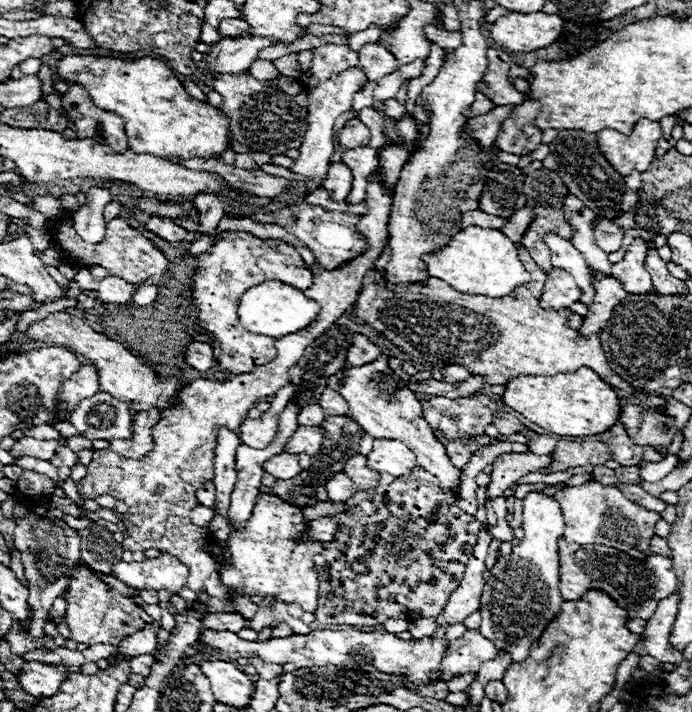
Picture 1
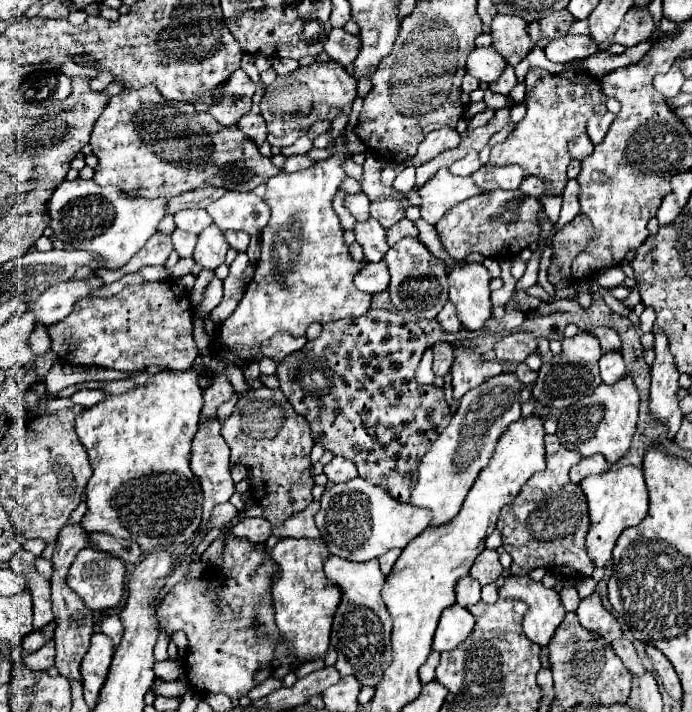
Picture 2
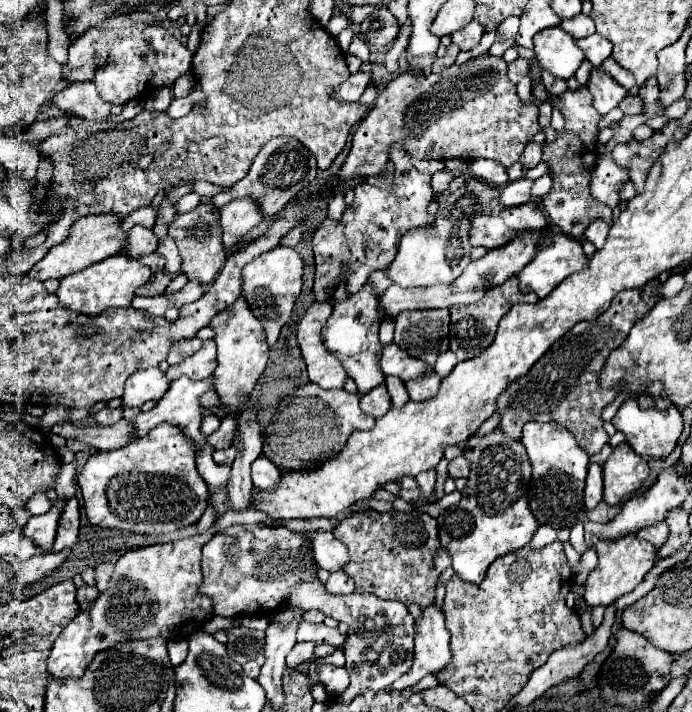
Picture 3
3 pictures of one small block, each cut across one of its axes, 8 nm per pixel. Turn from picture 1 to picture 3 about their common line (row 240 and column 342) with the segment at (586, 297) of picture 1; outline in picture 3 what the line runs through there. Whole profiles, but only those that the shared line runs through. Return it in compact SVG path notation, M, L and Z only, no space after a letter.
M308 532L316 564L328 572L342 570L350 560L344 544L334 538L332 532Z

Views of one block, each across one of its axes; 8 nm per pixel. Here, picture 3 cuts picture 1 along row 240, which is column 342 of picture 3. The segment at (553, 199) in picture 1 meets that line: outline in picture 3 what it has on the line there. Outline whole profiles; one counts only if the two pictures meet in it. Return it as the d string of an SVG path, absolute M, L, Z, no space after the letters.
M414 510L412 514L356 514L344 518L334 536L348 548L350 564L344 568L356 582L356 592L368 592L378 598L398 602L418 602L422 608L434 602L434 588L440 574L452 564L448 552L440 548L438 524L430 514Z

